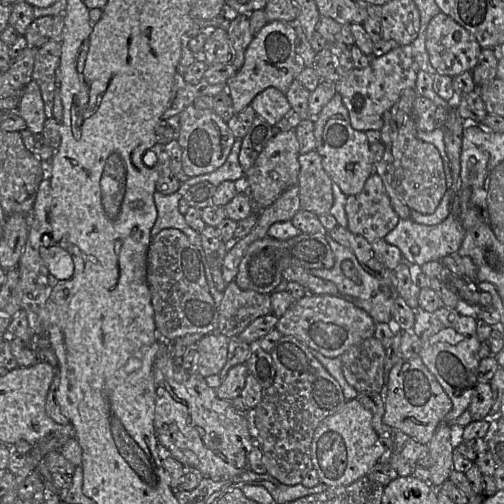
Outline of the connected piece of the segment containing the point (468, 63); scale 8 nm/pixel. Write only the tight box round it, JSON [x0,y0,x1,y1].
[425,13,482,78]

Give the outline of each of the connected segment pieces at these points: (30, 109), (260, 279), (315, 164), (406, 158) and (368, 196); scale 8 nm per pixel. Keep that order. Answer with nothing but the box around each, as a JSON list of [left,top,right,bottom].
[[17,80,46,133],[234,233,335,295],[298,150,334,215],[391,116,446,215],[345,173,400,243]]

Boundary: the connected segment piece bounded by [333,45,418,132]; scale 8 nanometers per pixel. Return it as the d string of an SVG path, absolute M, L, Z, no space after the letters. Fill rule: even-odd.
M409 45L396 47L378 58L370 58L369 65L364 69L352 69L341 77L333 78L336 81L336 91L348 112L351 127L360 132L380 131L385 112L391 109L405 90L415 88L417 73L418 67Z

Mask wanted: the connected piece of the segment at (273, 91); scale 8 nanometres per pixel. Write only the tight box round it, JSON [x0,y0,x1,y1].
[250,87,292,126]

